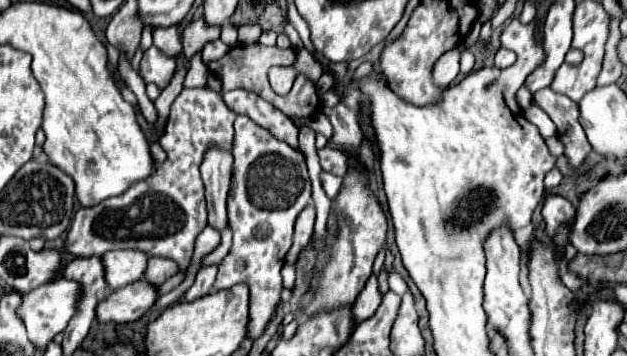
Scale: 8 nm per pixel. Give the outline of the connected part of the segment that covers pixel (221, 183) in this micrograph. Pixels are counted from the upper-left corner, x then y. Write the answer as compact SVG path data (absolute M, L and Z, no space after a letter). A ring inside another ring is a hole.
M207 147L201 163L201 179L205 183L209 225L223 229L227 225L227 193L231 183L233 155L219 147Z

